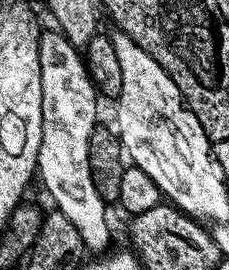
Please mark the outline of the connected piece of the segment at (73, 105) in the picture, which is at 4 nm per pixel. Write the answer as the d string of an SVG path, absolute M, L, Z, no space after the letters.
M46 29L41 35L39 46L39 68L41 69L41 108L43 126L37 174L53 197L52 205L83 236L86 251L105 252L109 246L109 218L105 215L107 204L95 192L95 180L91 180L91 168L87 160L87 144L93 127L98 125L97 101L99 95L89 72L85 68L82 51L71 45L65 35L56 29Z

